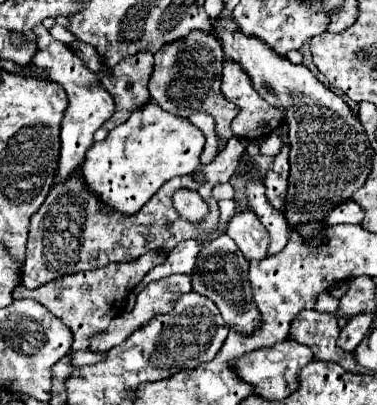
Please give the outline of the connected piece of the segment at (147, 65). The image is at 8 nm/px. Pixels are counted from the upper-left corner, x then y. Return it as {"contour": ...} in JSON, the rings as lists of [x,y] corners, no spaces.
{"contour":[[[138,53],[128,59],[122,59],[116,67],[108,69],[102,77],[102,87],[114,97],[115,112],[104,123],[104,129],[114,129],[124,123],[132,111],[144,107],[150,101],[148,81],[154,69],[154,59],[150,53]]]}

